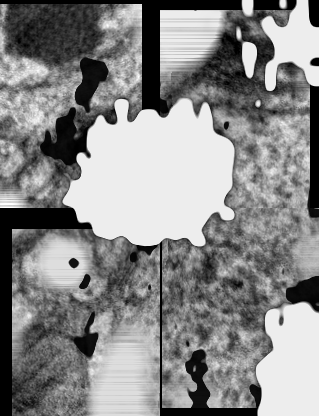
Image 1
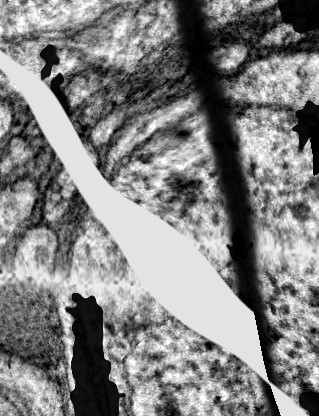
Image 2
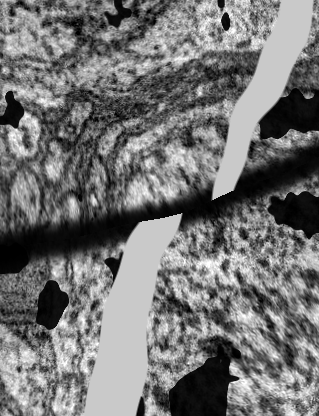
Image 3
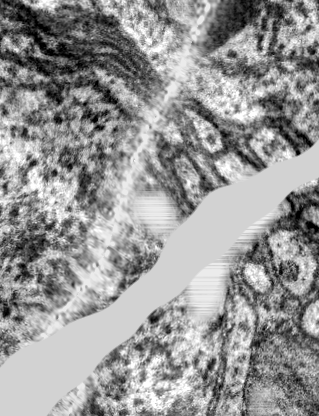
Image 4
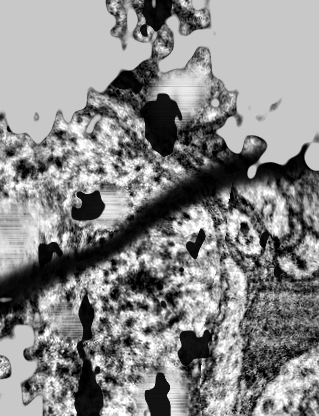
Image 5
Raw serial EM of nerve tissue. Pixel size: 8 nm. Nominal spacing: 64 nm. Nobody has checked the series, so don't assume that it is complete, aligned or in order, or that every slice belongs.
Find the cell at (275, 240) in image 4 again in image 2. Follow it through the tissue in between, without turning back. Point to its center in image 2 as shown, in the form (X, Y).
(11, 205)

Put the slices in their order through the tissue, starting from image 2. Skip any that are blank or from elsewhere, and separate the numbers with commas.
2, 3, 5, 1, 4

